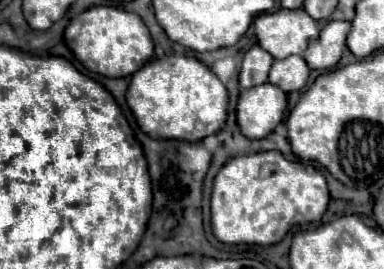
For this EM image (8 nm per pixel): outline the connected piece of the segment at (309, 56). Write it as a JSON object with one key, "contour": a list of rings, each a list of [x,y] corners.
{"contour":[[[330,22],[320,30],[318,40],[310,42],[304,52],[304,60],[314,70],[328,70],[338,64],[350,32],[350,22]]]}

